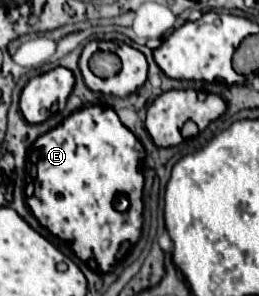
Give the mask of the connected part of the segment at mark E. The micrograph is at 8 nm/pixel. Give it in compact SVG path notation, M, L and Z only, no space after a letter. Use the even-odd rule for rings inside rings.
M87 106L87 108L81 108L77 112L73 112L63 124L59 124L57 128L49 130L47 134L39 136L35 142L33 142L33 148L27 156L27 168L25 168L25 200L27 200L27 206L31 208L33 216L39 220L39 224L43 228L47 228L51 234L55 234L57 238L65 240L69 244L69 248L75 252L75 256L83 262L89 262L89 260L95 260L99 270L103 274L111 272L121 260L127 258L127 254L133 250L139 234L141 234L143 224L143 174L139 170L139 162L143 160L145 156L145 150L143 150L143 144L135 138L135 134L131 130L127 130L119 116L107 108L107 106Z

